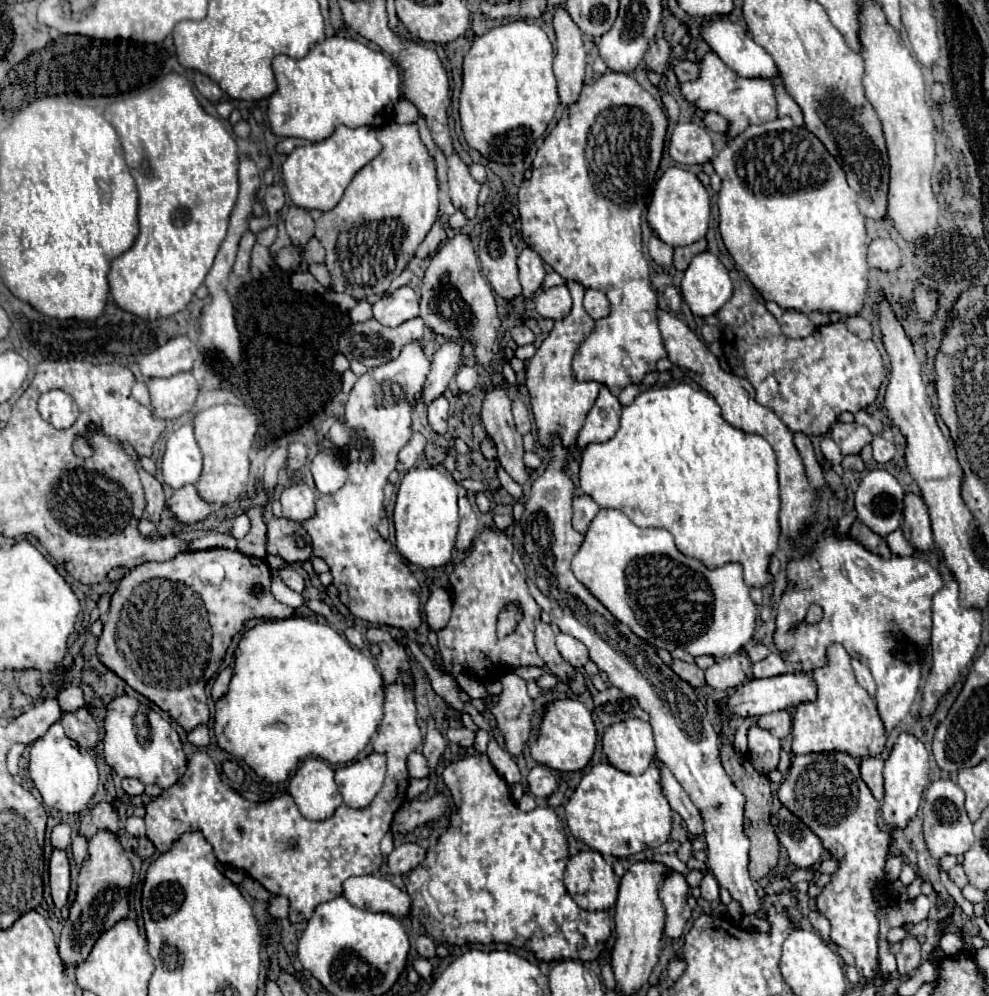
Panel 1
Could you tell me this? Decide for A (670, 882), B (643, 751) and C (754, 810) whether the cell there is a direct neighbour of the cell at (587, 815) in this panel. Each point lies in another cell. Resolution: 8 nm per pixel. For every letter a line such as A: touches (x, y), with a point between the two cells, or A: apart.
A: apart
B: touches (628, 772)
C: apart

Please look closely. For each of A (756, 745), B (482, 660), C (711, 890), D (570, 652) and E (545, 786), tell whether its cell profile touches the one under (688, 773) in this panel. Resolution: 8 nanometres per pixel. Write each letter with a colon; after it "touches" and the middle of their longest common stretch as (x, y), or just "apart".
A: apart
B: touches (524, 578)
C: touches (715, 878)
D: touches (578, 639)
E: apart

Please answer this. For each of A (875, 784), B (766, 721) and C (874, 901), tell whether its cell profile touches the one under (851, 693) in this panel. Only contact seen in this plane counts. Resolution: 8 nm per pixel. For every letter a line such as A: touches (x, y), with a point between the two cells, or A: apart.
A: touches (868, 756)
B: touches (791, 724)
C: touches (828, 751)

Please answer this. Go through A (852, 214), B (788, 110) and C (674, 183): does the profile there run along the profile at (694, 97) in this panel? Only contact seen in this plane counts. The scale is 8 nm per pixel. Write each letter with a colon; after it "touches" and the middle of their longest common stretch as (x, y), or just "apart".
A: touches (752, 124)
B: touches (776, 100)
C: apart

